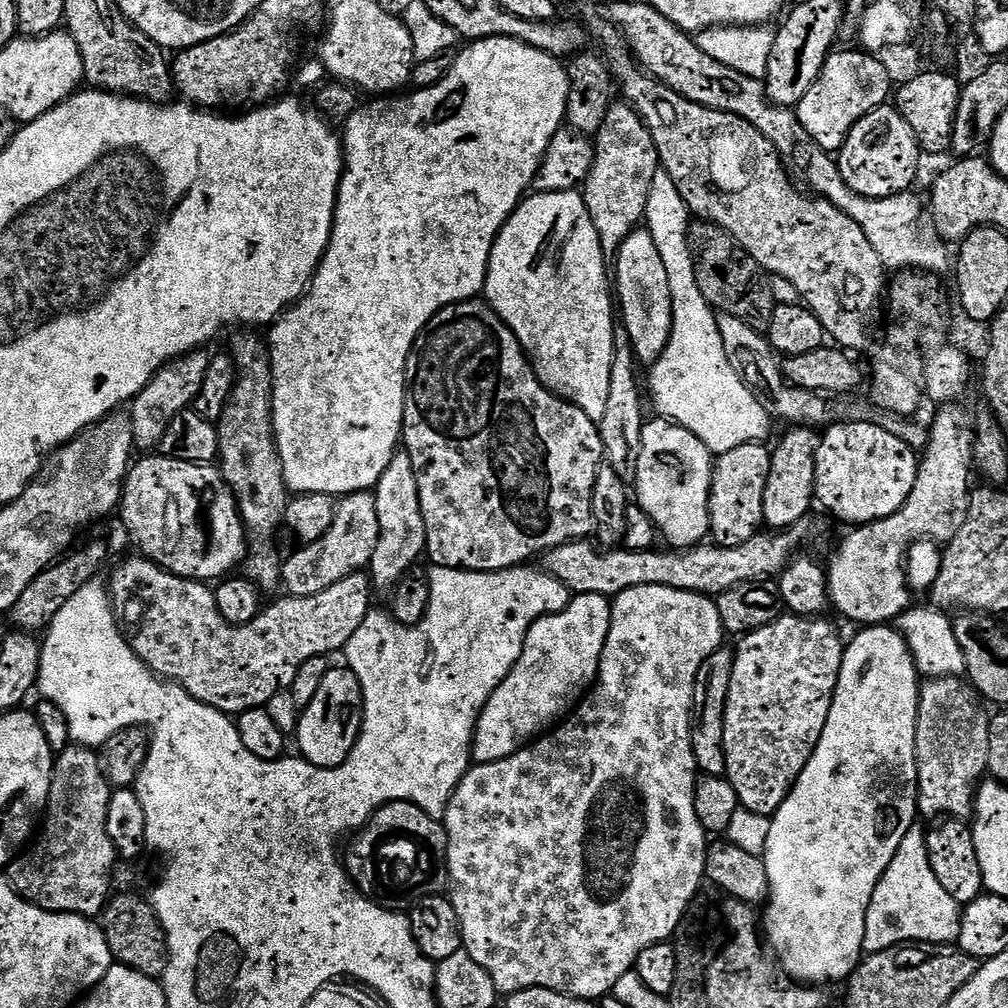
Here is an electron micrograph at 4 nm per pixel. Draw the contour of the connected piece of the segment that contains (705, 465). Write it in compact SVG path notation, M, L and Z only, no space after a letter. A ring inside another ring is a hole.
M649 419L642 430L642 454L638 458L634 496L640 508L650 514L669 549L694 548L710 532L708 503L714 454L682 425L655 419Z

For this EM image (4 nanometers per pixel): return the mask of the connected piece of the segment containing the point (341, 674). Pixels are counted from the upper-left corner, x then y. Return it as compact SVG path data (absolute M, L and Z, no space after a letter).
M347 666L329 667L322 686L318 686L318 694L314 694L314 702L300 713L300 725L294 733L294 739L300 743L299 755L319 768L337 768L346 762L350 750L354 750L363 721L364 695L360 679Z

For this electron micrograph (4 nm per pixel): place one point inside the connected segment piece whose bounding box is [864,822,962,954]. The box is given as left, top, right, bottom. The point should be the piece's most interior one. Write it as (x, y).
(909, 906)

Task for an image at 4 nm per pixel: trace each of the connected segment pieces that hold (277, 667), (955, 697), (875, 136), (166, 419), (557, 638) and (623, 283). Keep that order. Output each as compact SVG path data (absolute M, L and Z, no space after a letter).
M135 554L129 560L124 560L116 568L116 573L112 576L112 584L110 580L110 595L112 597L112 607L116 613L116 619L122 625L122 631L127 639L128 645L132 648L132 653L148 667L151 672L156 673L161 680L175 682L182 685L191 696L198 702L203 704L211 704L217 708L219 712L229 714L239 714L245 712L248 708L263 708L269 702L270 698L274 698L274 694L291 689L294 682L294 674L298 674L298 670L306 662L310 662L310 658L318 658L319 656L331 657L332 652L339 653L350 642L350 638L354 638L354 630L358 630L358 626L362 626L362 622L366 618L366 614L373 611L372 592L374 593L374 585L367 571L361 570L350 574L346 578L342 578L342 582L334 582L334 586L326 586L326 590L322 590L322 594L314 594L313 596L293 596L285 595L285 600L280 600L277 604L272 604L263 609L259 616L253 618L249 624L231 624L226 622L226 618L222 618L222 614L218 614L218 606L216 605L216 593L207 583L198 580L187 580L184 576L175 576L173 572L165 572L160 565L155 564L153 560L145 558L143 555Z
M959 676L923 681L916 719L916 802L921 817L968 818L973 815L976 790L988 772L990 754L990 716L984 713L981 700L980 693Z
M895 107L875 108L866 114L850 130L846 142L838 153L840 173L859 196L874 198L890 198L900 192L907 192L916 180L916 171L920 168L922 153L920 143L914 138L914 130L910 130L906 118L897 112Z
M204 350L188 352L170 361L150 378L150 382L131 401L132 438L137 449L156 450L160 447L160 439L166 434L170 422L178 418L178 414L189 411L198 398L198 390L202 390L202 381L206 379L206 370L210 366L212 356Z
M576 594L561 612L543 616L530 626L514 670L506 674L480 712L472 739L472 760L476 764L493 764L543 737L583 701L580 700L583 696L585 699L600 674L600 659L606 634L610 634L611 617L609 597Z
M637 230L622 242L614 257L614 292L618 297L618 312L624 315L623 328L630 334L632 349L641 365L651 366L666 350L672 333L672 299L670 278L662 266L662 254L654 246L654 238L647 230Z

